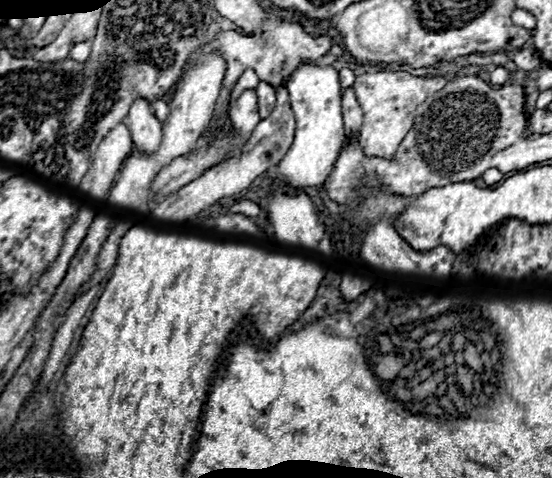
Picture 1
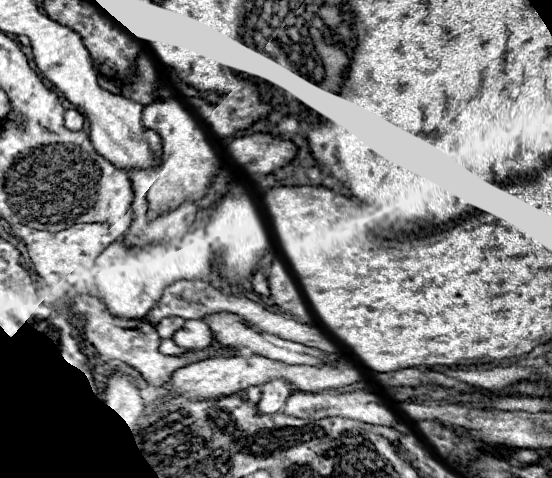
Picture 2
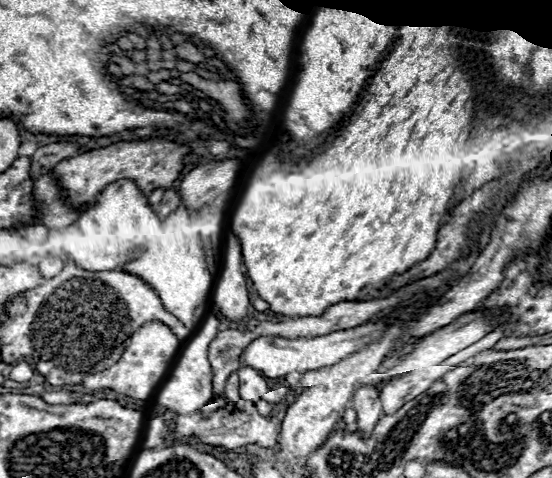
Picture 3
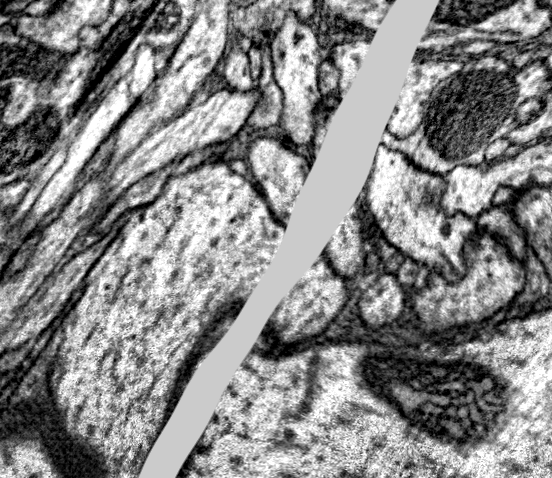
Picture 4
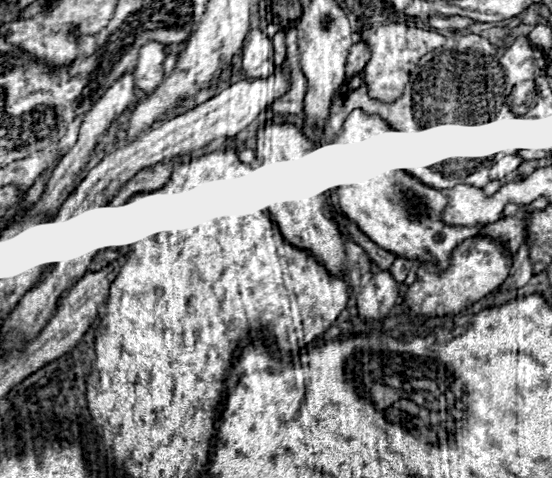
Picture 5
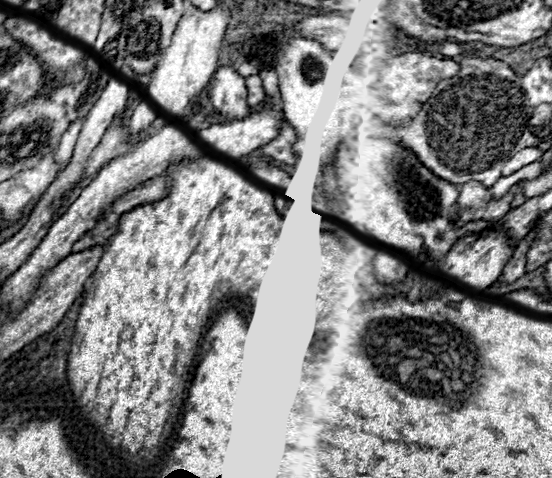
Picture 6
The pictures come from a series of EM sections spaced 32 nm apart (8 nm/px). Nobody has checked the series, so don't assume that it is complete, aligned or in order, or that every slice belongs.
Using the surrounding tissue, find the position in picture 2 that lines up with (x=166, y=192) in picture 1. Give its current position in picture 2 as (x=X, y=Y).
(x=303, y=349)

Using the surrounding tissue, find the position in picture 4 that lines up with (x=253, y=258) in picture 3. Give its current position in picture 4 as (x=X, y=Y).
(x=256, y=209)

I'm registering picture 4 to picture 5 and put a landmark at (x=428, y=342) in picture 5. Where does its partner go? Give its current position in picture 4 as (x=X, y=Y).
(x=450, y=347)

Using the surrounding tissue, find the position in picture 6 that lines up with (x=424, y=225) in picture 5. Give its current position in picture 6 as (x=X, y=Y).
(x=427, y=221)

